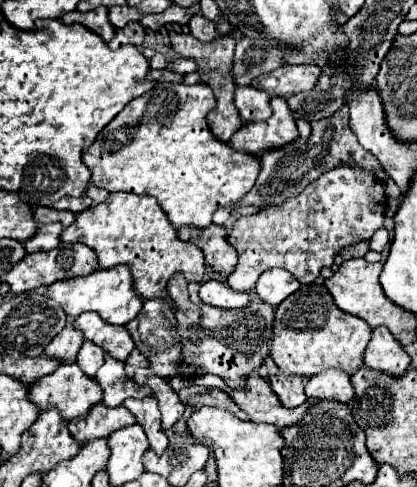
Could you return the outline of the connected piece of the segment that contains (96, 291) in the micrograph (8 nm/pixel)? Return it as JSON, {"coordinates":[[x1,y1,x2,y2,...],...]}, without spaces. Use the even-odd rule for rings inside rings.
{"coordinates":[[119,264,119,266,113,266,113,268,99,268,99,270,95,270,87,276,77,276,77,278,67,278,67,280,61,280,61,282,53,282,49,286,49,296,65,308,67,316,77,318,81,312,93,310,105,322,117,324,117,326,133,320,143,308,143,298,137,294,137,290,133,286,131,268,125,266,125,264]]}

